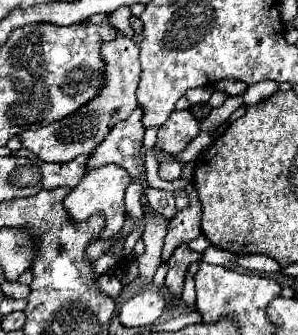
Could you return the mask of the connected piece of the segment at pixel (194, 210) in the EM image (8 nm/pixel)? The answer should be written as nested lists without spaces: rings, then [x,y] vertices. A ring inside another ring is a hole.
[[[189,183],[185,191],[187,191],[187,195],[189,195],[189,205],[187,205],[187,209],[177,211],[177,215],[169,221],[169,233],[167,233],[167,237],[165,237],[163,255],[161,255],[163,261],[167,261],[167,259],[171,257],[173,249],[175,249],[177,245],[189,243],[191,239],[195,239],[195,237],[201,235],[201,229],[199,229],[201,205],[199,205],[199,197],[197,197],[195,185]]]

